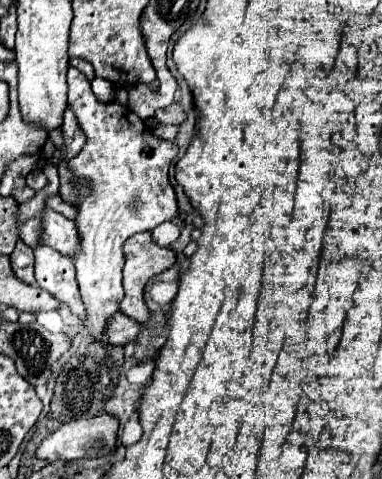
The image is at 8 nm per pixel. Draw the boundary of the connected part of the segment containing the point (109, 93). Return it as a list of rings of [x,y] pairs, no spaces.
[[[95,78],[91,82],[91,90],[93,90],[93,94],[95,94],[95,98],[99,102],[105,102],[107,104],[107,102],[113,102],[115,100],[115,86],[107,78]]]

